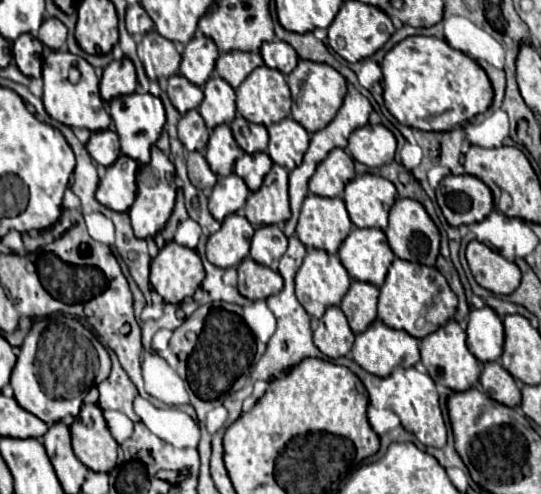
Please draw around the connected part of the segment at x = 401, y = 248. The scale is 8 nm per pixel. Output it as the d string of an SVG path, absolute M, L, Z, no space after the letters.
M397 199L395 205L391 207L389 213L389 225L387 225L387 241L393 249L393 253L399 259L411 261L411 263L419 263L419 265L433 265L437 255L439 255L439 229L435 227L435 223L431 221L431 217L427 215L427 211L423 209L423 205L415 199Z

